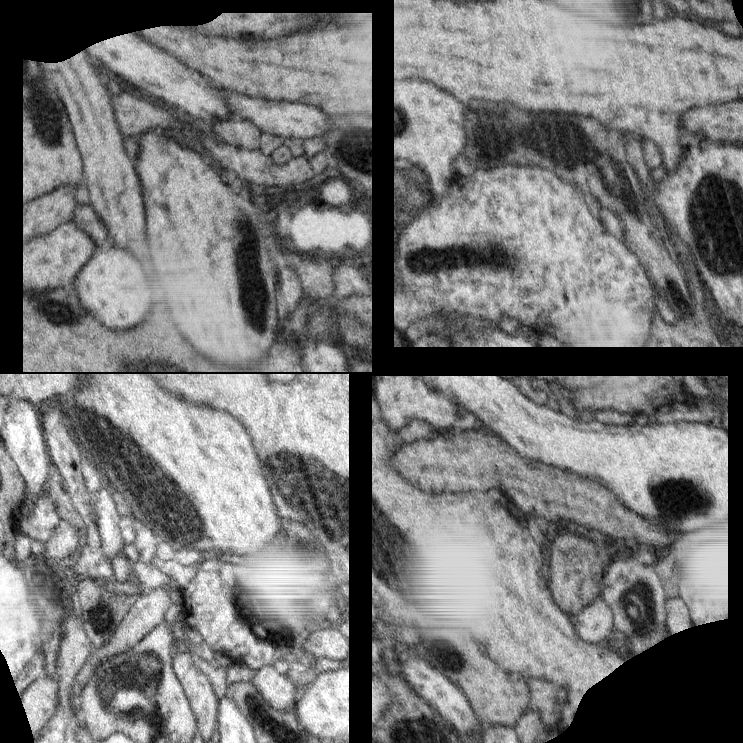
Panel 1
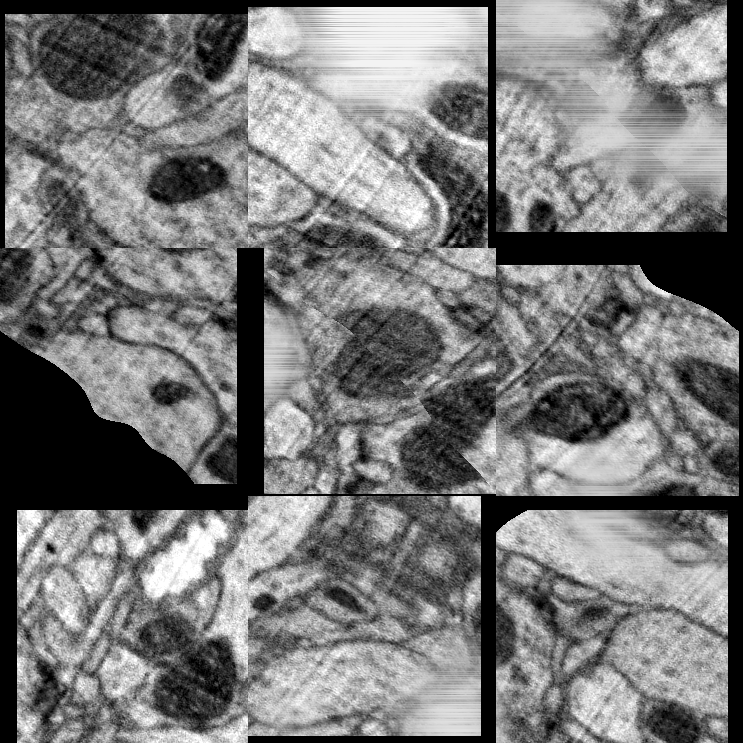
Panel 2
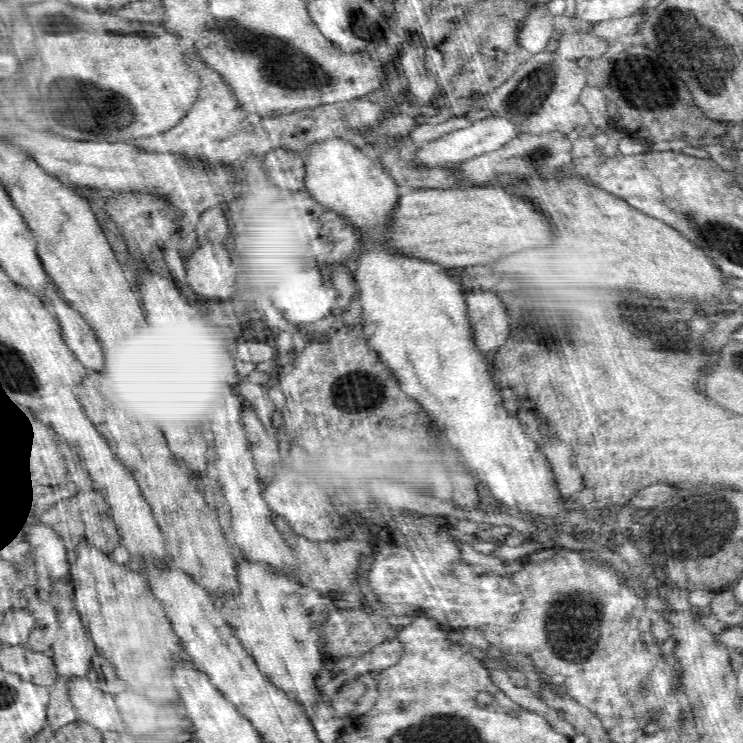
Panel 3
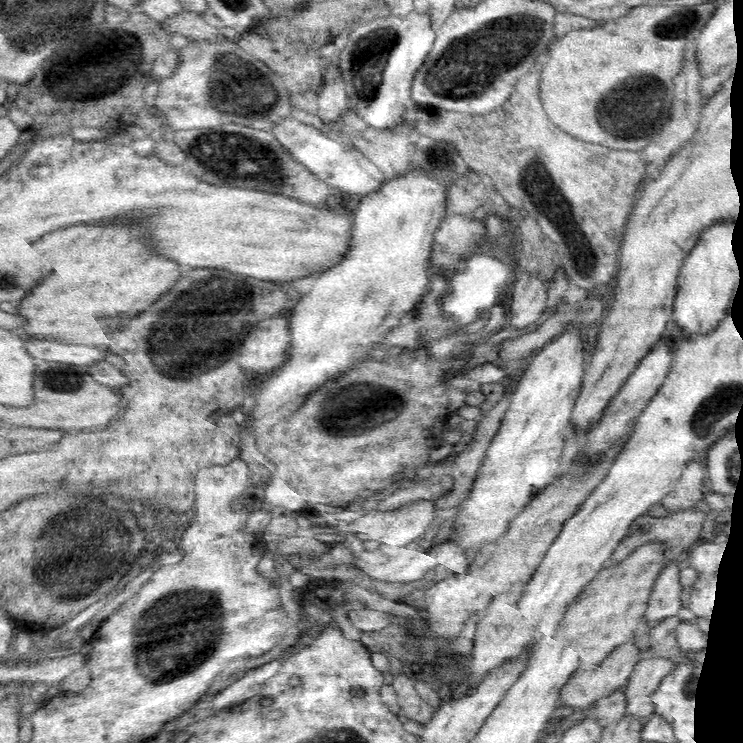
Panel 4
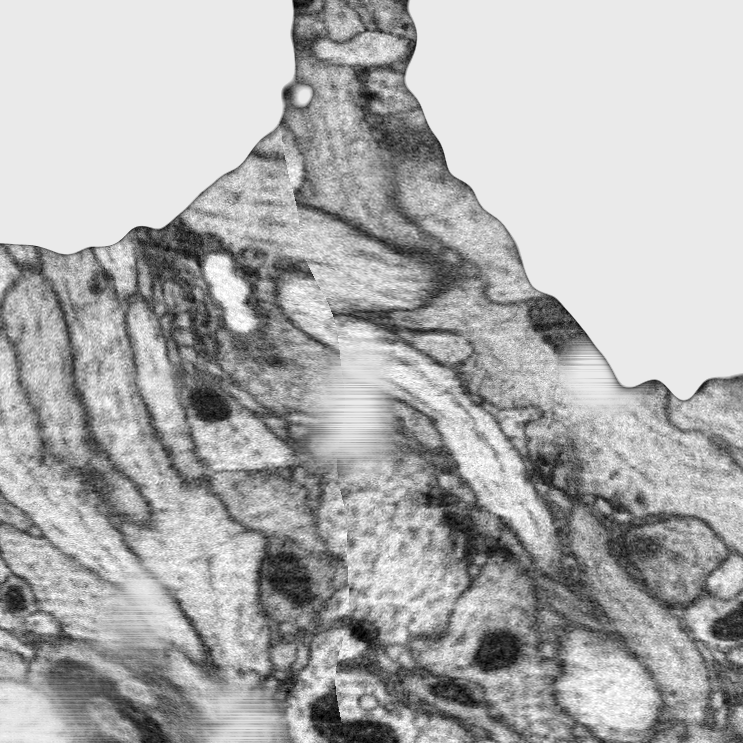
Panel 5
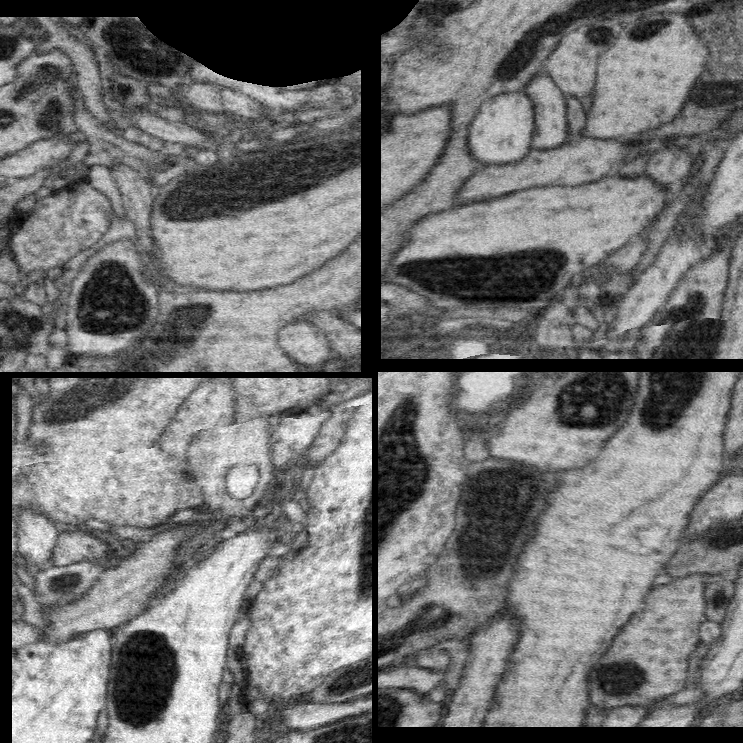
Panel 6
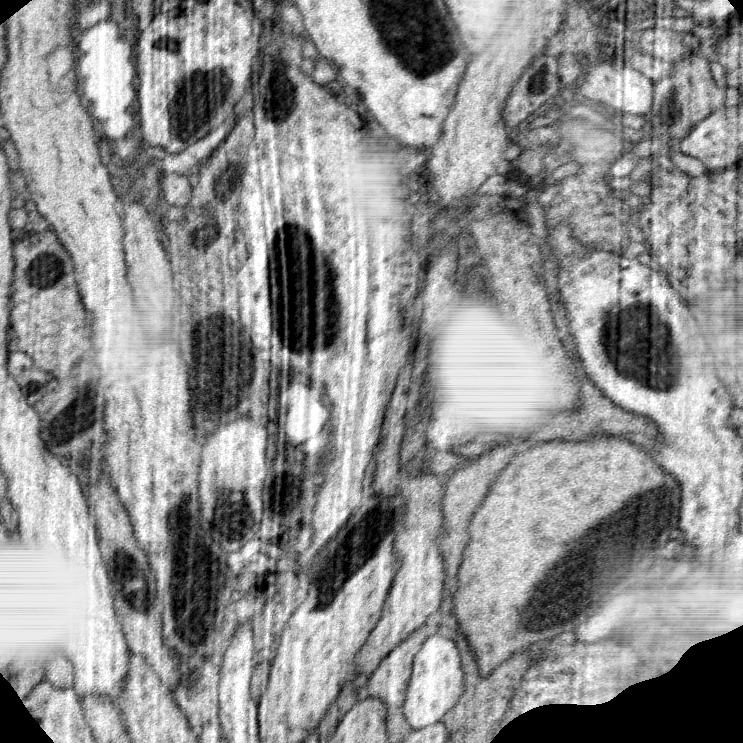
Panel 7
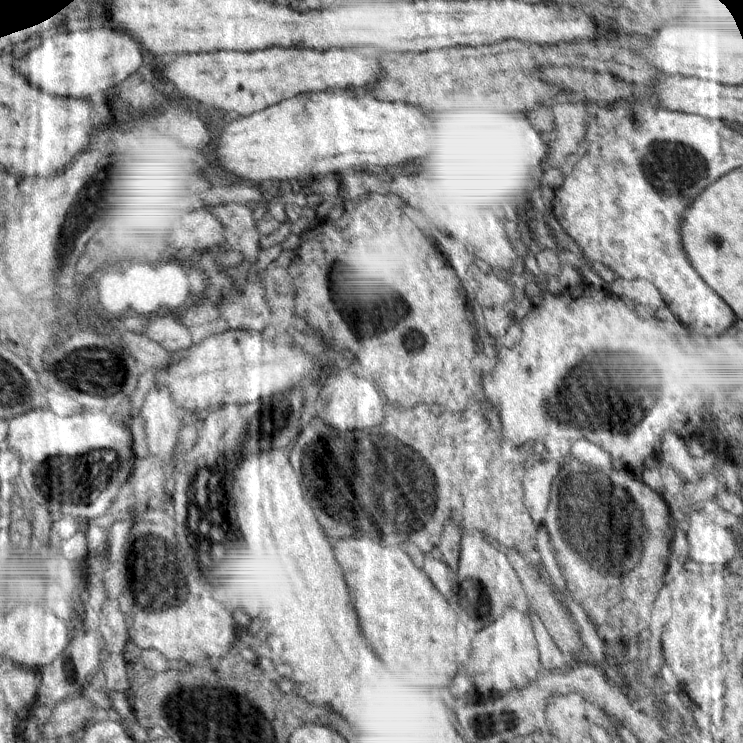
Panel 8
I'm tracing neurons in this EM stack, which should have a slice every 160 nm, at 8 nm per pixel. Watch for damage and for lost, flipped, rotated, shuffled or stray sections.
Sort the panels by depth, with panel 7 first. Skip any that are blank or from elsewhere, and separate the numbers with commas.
7, 6, 1, 5, 3, 4, 8, 2

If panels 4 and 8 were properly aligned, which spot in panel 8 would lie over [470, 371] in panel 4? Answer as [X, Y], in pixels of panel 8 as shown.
[269, 235]

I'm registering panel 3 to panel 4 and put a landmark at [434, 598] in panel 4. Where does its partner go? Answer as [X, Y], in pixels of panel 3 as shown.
[304, 585]

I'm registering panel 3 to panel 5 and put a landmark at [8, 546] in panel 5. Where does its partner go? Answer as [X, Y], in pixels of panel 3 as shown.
[102, 585]

